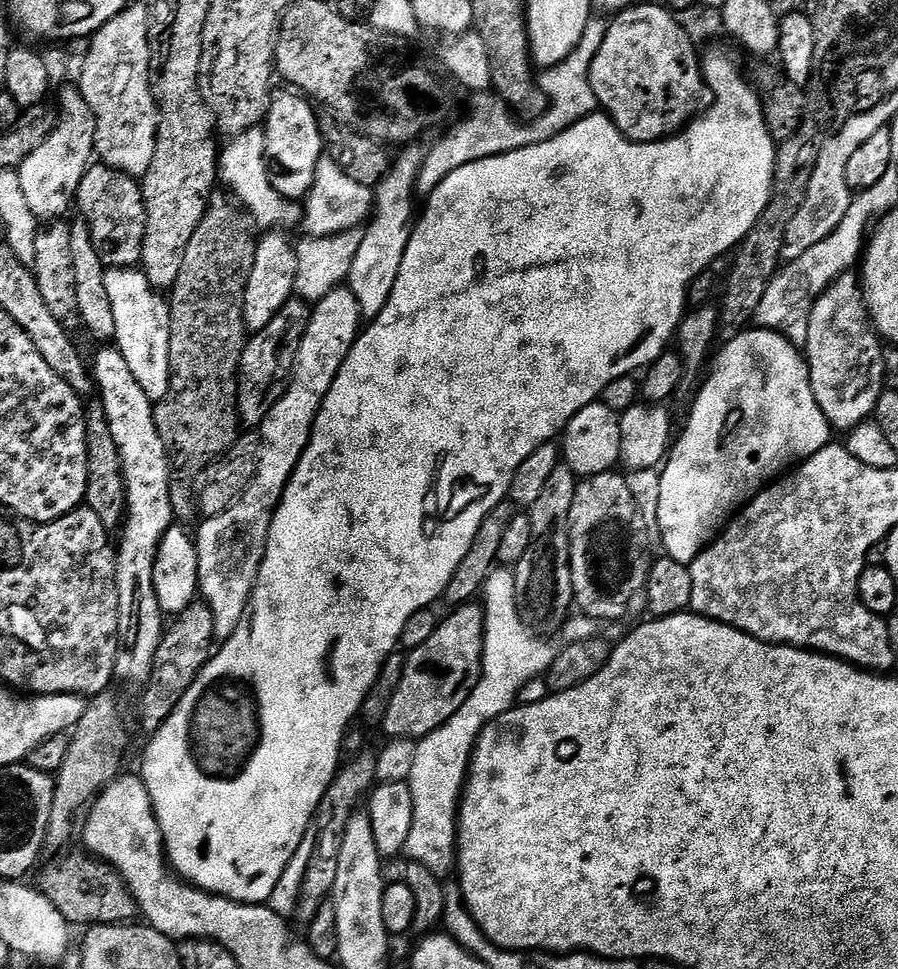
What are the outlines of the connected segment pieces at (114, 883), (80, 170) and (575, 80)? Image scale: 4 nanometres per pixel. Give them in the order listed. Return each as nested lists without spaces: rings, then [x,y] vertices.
[[[91,854],[83,855],[64,856],[53,864],[45,863],[44,873],[38,883],[39,890],[72,926],[126,924],[135,921],[140,916],[140,908],[119,872]]]
[[[79,87],[62,89],[56,128],[18,169],[22,194],[26,194],[26,203],[37,221],[59,221],[67,214],[68,207],[73,207],[76,191],[86,170],[93,163],[95,150],[96,119],[90,106],[86,106],[86,98],[82,98]]]
[[[593,18],[588,21],[586,30],[582,30],[582,38],[578,41],[578,46],[570,50],[570,58],[558,62],[558,66],[545,68],[539,73],[538,83],[547,104],[541,116],[521,122],[513,115],[501,96],[491,91],[475,93],[471,97],[472,113],[461,124],[454,125],[452,132],[446,133],[432,149],[429,147],[425,151],[424,161],[416,179],[415,195],[427,198],[440,185],[442,178],[446,178],[446,174],[454,174],[458,166],[466,166],[470,162],[480,162],[482,158],[494,158],[507,152],[522,150],[526,146],[538,146],[538,142],[550,142],[550,138],[562,134],[582,118],[593,115],[598,105],[594,86],[590,82],[590,66],[594,66],[598,46],[602,46],[602,38],[606,38],[608,29],[608,24],[599,19]]]

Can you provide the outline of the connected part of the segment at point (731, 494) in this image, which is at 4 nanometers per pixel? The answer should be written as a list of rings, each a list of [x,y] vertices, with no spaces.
[[[752,326],[728,338],[728,341],[724,344],[724,349],[719,352],[720,349],[715,353],[714,363],[706,376],[706,384],[708,380],[708,404],[693,403],[691,405],[693,408],[692,413],[688,416],[688,429],[684,432],[684,444],[676,442],[671,445],[670,455],[667,457],[666,463],[660,472],[662,494],[658,498],[656,524],[658,529],[660,528],[660,540],[664,543],[663,551],[674,562],[682,562],[686,565],[691,565],[692,561],[698,558],[698,554],[703,552],[720,535],[722,529],[736,515],[738,509],[749,503],[752,497],[761,488],[765,487],[766,481],[769,478],[776,478],[781,474],[787,473],[797,462],[807,460],[808,457],[813,456],[818,450],[827,448],[830,443],[830,437],[828,437],[828,432],[830,433],[829,422],[822,414],[822,410],[814,398],[814,390],[810,382],[810,374],[808,373],[808,361],[802,355],[801,349],[797,345],[789,342],[782,334],[771,332],[769,328]]]

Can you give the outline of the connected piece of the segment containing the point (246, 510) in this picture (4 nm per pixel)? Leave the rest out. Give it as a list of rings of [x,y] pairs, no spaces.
[[[346,286],[330,290],[326,298],[311,305],[310,322],[298,346],[292,367],[292,381],[286,394],[266,414],[258,429],[260,454],[256,457],[256,472],[244,493],[222,514],[199,521],[200,529],[194,532],[198,554],[199,595],[208,604],[216,640],[223,642],[234,634],[238,622],[248,605],[256,585],[258,570],[266,554],[268,531],[282,494],[312,437],[312,427],[318,410],[338,374],[346,354],[354,346],[362,331],[362,313],[354,294]]]

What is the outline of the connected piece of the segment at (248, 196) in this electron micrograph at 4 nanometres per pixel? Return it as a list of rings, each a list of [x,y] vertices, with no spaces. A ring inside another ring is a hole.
[[[257,126],[255,128],[247,128],[240,136],[233,136],[227,141],[228,145],[223,145],[222,151],[218,156],[218,180],[225,189],[230,190],[231,195],[235,197],[241,208],[248,213],[249,217],[254,221],[255,227],[260,230],[280,230],[292,220],[292,215],[297,215],[298,208],[293,201],[288,200],[282,194],[278,194],[278,190],[274,190],[274,186],[268,177],[268,167],[266,166],[266,158],[264,157],[264,129]]]

